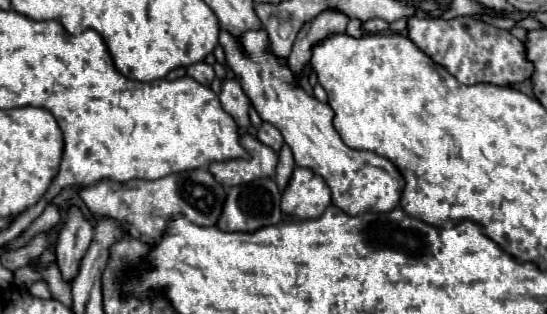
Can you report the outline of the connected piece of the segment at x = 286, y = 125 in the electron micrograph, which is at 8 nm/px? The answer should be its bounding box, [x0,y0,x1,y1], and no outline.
[220,29,404,215]

